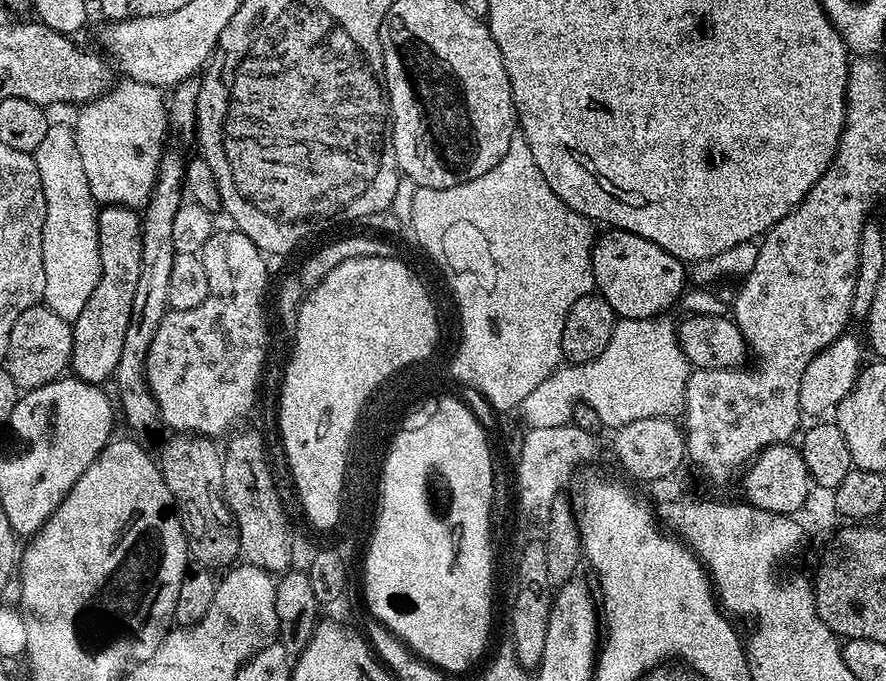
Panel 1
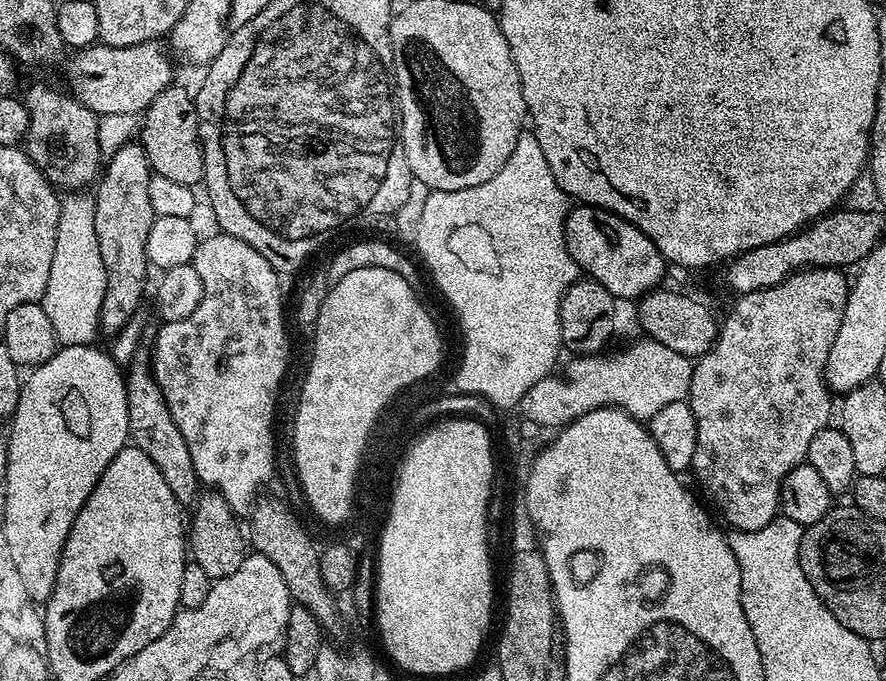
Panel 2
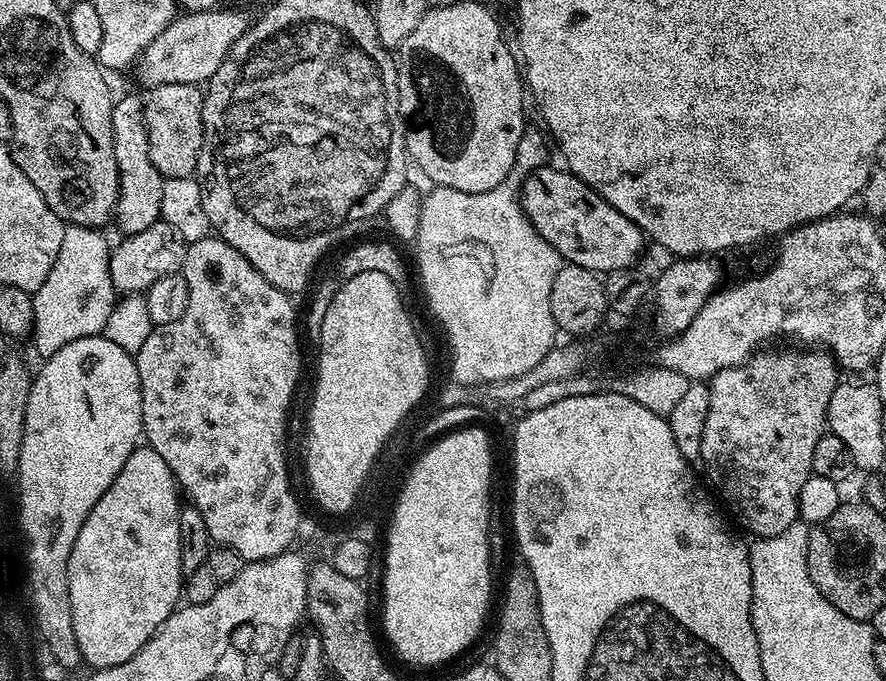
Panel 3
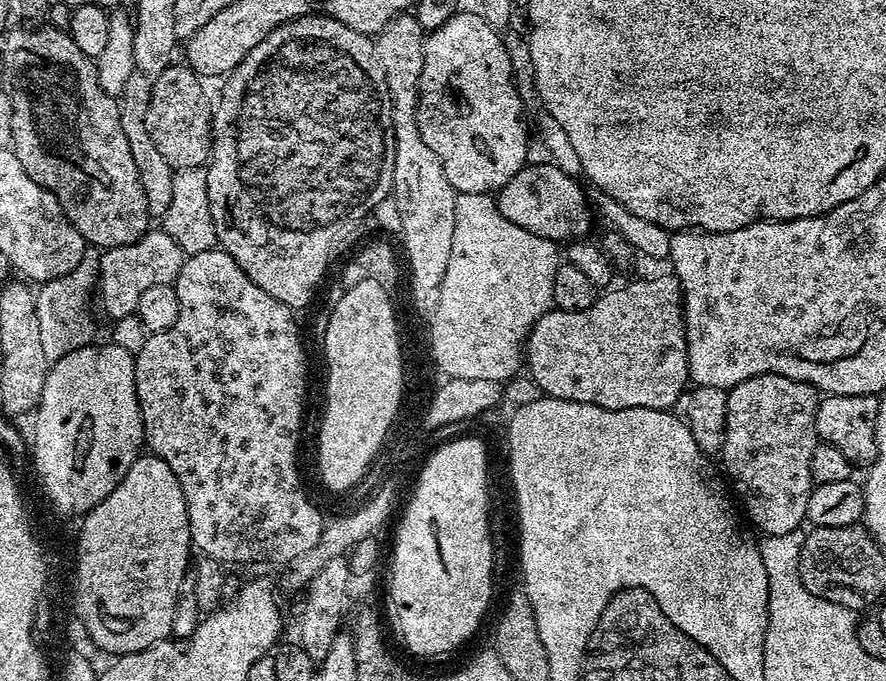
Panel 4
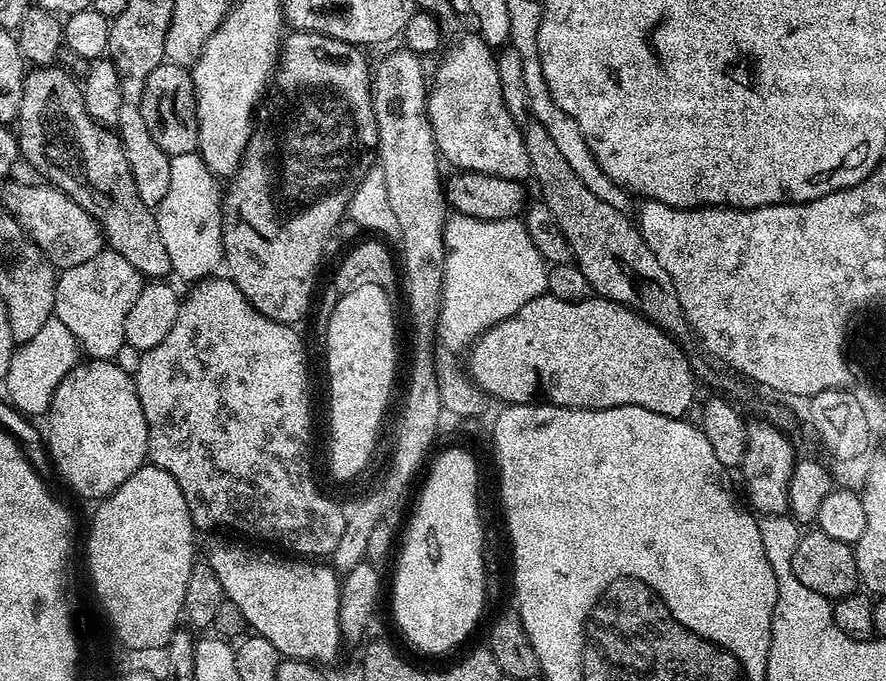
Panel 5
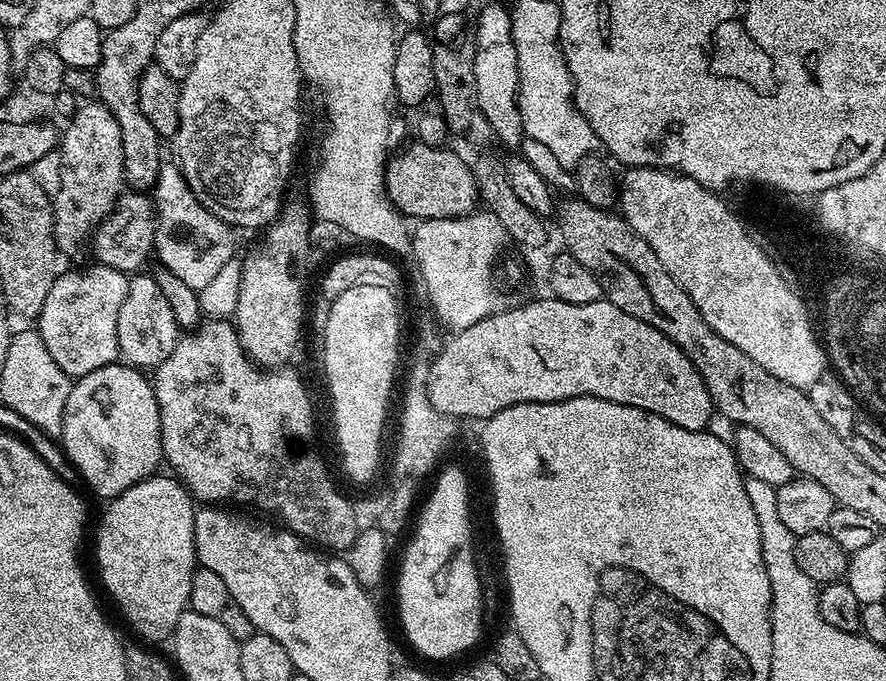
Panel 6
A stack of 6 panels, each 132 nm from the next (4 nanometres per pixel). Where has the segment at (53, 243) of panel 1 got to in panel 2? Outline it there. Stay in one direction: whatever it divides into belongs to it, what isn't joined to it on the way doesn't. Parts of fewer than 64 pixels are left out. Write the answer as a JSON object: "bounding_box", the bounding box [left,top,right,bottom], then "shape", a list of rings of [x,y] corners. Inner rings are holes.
{"bounding_box":[42,192,106,346],"shape":[[[70,192],[61,199],[54,262],[50,262],[50,282],[42,301],[57,341],[64,346],[82,346],[95,341],[100,329],[102,298],[106,298],[106,266],[102,266],[98,234],[94,230],[96,203],[84,195]]]}

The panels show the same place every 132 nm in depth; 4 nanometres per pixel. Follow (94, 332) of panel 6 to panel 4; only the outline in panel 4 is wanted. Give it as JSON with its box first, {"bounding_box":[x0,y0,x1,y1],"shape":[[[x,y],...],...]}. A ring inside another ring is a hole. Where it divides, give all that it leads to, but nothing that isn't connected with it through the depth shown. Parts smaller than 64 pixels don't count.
{"bounding_box":[98,230,186,320],"shape":[[[149,230],[128,245],[103,249],[99,253],[99,257],[98,296],[100,292],[100,304],[104,307],[104,312],[110,319],[120,320],[123,316],[131,317],[135,313],[138,298],[142,298],[142,293],[150,290],[150,286],[175,285],[178,274],[184,265],[186,254],[178,246],[178,242],[174,242],[174,238],[170,238],[170,234],[166,234],[163,230],[156,230],[156,232],[155,230]]]}

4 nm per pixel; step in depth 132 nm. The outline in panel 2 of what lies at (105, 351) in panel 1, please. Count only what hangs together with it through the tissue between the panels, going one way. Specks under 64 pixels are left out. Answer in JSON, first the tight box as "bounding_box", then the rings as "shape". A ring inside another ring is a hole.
{"bounding_box":[94,142,157,335],"shape":[[[129,142],[107,157],[94,188],[94,230],[98,234],[102,266],[106,266],[106,298],[102,298],[99,329],[103,335],[122,331],[144,296],[144,283],[150,273],[146,238],[150,238],[150,226],[157,218],[154,206],[150,206],[148,187],[152,178],[144,145]]]}

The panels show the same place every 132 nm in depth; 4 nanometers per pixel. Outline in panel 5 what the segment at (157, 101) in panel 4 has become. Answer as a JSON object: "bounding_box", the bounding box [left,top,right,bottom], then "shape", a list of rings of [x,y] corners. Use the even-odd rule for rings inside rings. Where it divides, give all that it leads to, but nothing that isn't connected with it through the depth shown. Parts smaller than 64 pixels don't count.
{"bounding_box":[140,64,198,156],"shape":[[[160,64],[146,78],[146,90],[140,96],[142,118],[150,138],[162,146],[167,156],[190,154],[198,149],[198,114],[196,113],[196,91],[189,69],[169,64]]]}

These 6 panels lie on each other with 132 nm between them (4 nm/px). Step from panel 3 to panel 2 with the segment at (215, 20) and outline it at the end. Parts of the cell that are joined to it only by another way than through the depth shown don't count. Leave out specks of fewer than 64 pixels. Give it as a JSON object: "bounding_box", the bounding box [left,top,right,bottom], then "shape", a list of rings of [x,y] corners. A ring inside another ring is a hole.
{"bounding_box":[67,39,173,118],"shape":[[[159,39],[138,42],[134,46],[110,46],[97,42],[88,48],[73,51],[68,60],[67,87],[71,95],[100,118],[144,113],[150,102],[154,102],[154,98],[158,98],[158,94],[173,83],[173,57],[166,48],[164,53],[160,43]]]}

